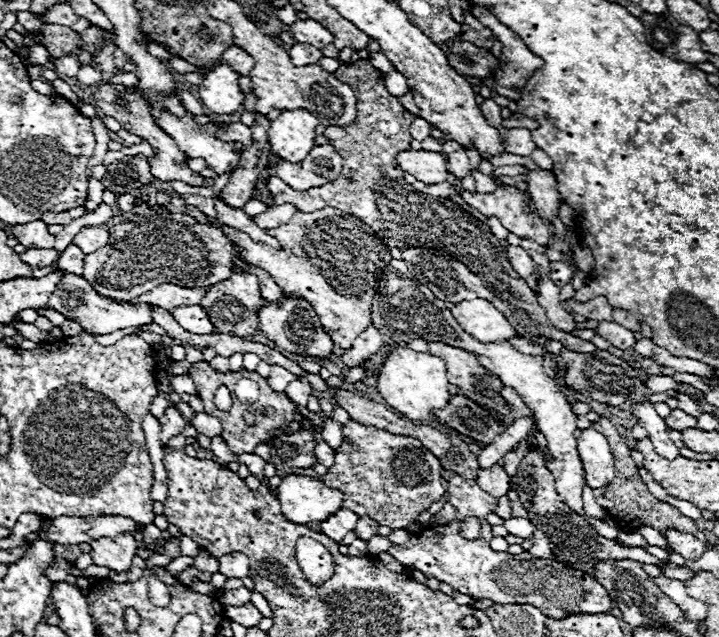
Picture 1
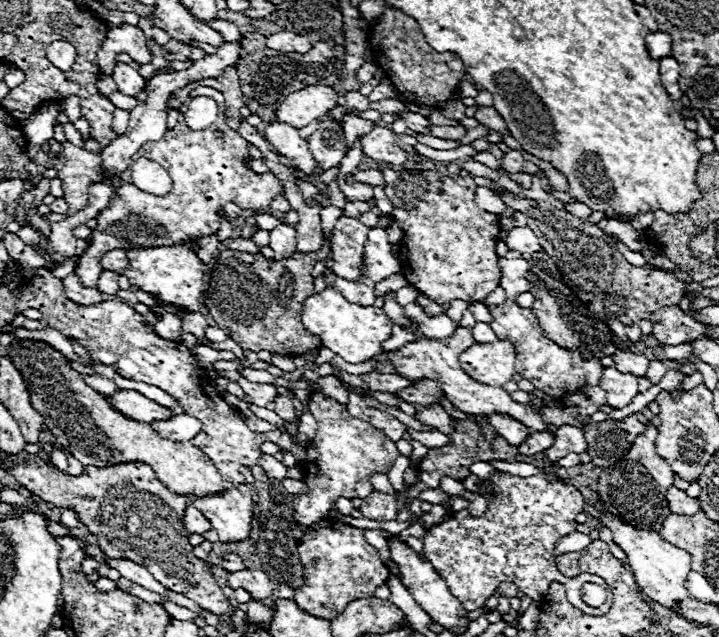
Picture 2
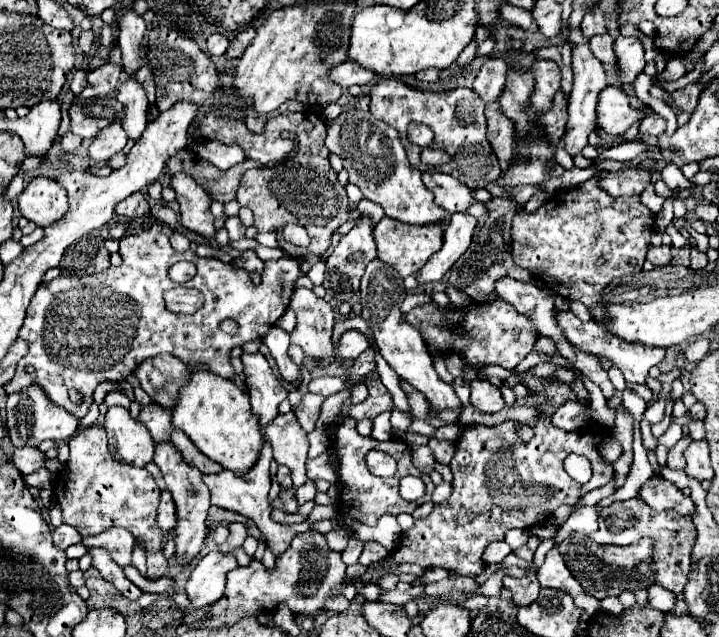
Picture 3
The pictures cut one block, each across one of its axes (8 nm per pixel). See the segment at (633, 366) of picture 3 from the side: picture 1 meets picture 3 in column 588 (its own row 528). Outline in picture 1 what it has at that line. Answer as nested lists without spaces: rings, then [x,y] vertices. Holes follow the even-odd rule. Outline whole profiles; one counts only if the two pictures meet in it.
[[[342,510],[342,512],[336,512],[334,516],[330,516],[330,520],[326,520],[326,524],[322,524],[322,532],[326,536],[330,536],[332,540],[340,542],[348,532],[354,530],[358,522],[358,514],[350,512],[350,510]]]

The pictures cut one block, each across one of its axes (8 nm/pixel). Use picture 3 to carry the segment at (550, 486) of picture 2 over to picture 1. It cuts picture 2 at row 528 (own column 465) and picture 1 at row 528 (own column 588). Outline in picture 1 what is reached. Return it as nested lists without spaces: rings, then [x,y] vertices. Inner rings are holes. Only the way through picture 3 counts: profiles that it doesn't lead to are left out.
[[[452,476],[448,480],[448,500],[458,508],[458,518],[448,522],[446,525],[433,526],[430,529],[422,530],[422,536],[410,536],[410,540],[406,544],[394,544],[388,552],[402,564],[414,570],[420,570],[426,576],[434,576],[440,582],[448,582],[454,590],[468,594],[472,598],[488,598],[496,604],[534,604],[536,608],[540,608],[548,618],[554,620],[562,620],[570,614],[604,614],[610,612],[612,608],[612,598],[608,596],[606,588],[592,576],[588,576],[582,570],[574,570],[570,566],[564,566],[562,562],[556,560],[546,560],[546,558],[534,558],[530,552],[522,552],[522,554],[508,554],[508,552],[494,552],[490,548],[490,540],[492,540],[492,528],[486,522],[486,516],[490,512],[496,510],[498,500],[494,500],[490,494],[482,492],[478,488],[478,484],[474,480],[462,480],[462,476]],[[466,516],[478,516],[482,522],[482,534],[476,540],[466,540],[460,534],[460,524],[464,522]]]

